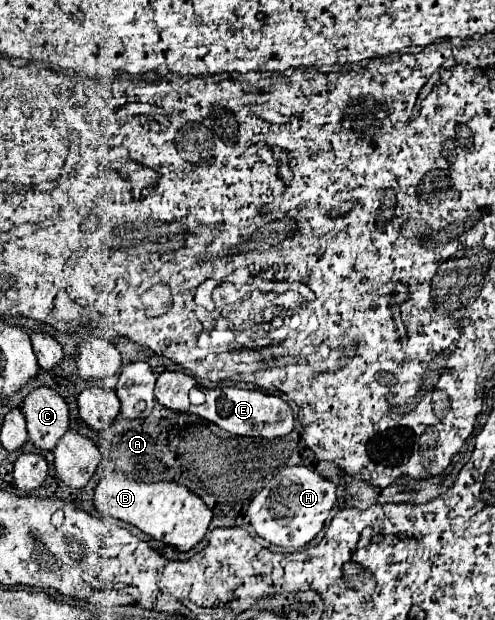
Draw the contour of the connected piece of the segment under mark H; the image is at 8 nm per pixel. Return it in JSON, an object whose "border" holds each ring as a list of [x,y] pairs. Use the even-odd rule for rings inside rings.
{"border":[[[292,465],[282,467],[268,485],[250,499],[248,505],[248,517],[258,537],[262,537],[268,543],[286,547],[286,549],[300,549],[306,543],[310,543],[320,529],[324,527],[324,521],[330,517],[330,509],[336,503],[336,485],[330,479],[324,479],[318,475],[312,467],[306,465]]]}

